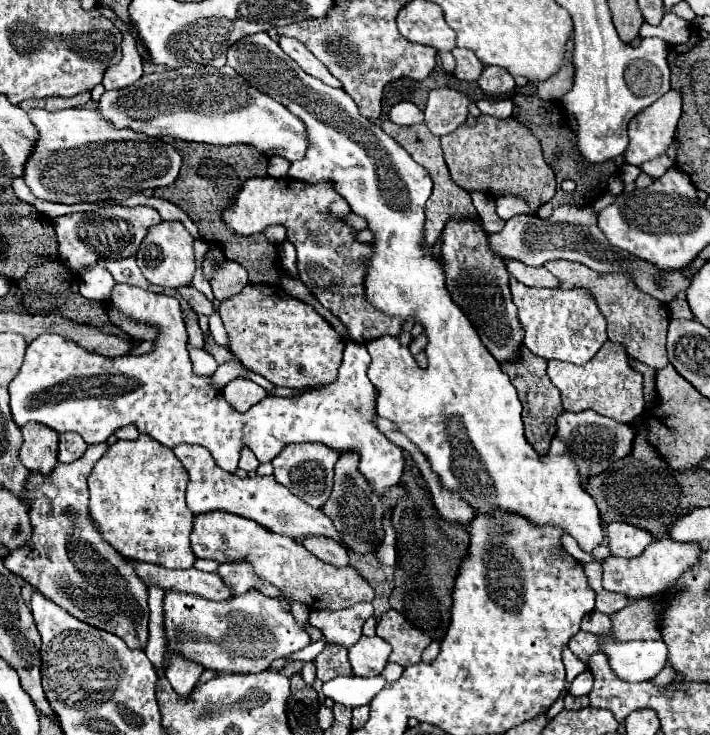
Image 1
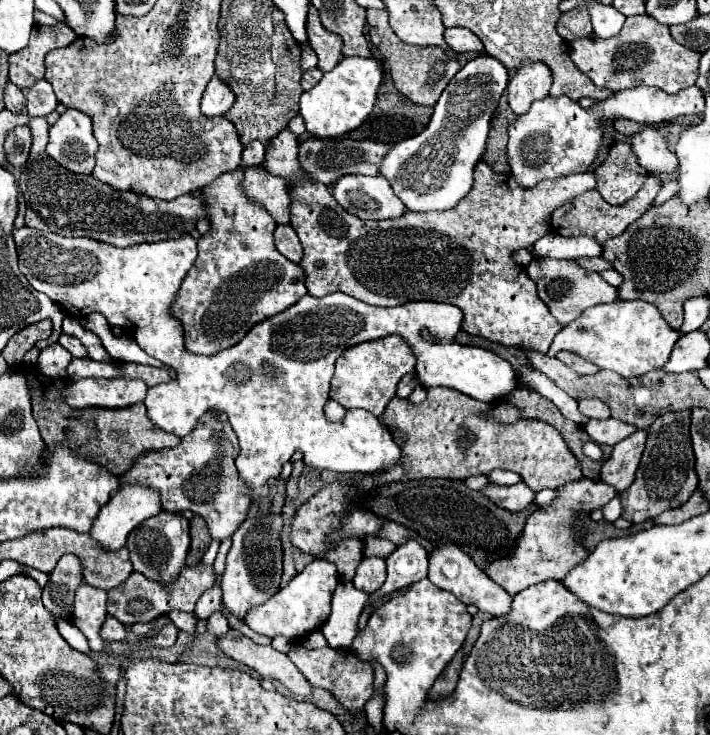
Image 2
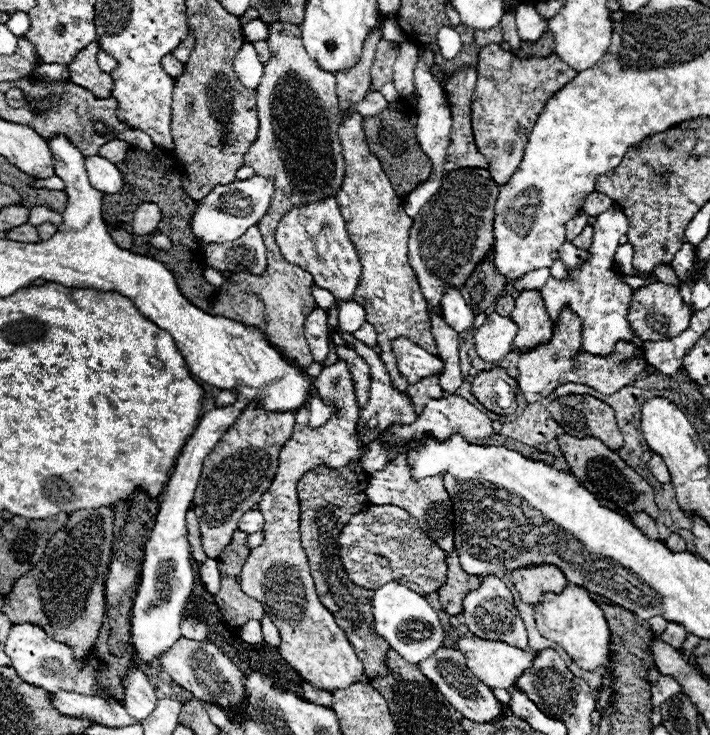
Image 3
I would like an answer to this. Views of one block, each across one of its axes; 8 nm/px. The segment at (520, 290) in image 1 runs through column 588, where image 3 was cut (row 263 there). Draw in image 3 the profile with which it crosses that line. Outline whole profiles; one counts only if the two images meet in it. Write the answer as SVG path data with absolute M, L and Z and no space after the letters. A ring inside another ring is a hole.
M334 196L302 208L294 208L290 214L286 214L276 228L276 242L284 258L310 272L318 286L328 288L336 296L336 302L352 300L362 266L356 256L356 248L346 234L344 218Z

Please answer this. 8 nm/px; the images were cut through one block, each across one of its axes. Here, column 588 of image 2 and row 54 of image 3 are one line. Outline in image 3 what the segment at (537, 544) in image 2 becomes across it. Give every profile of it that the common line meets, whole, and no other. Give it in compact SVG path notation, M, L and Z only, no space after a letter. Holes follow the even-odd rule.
M488 44L486 48L482 48L478 62L480 62L478 64L478 84L476 84L476 90L472 96L472 132L474 132L474 142L476 142L478 150L490 160L488 170L492 174L492 180L496 180L496 184L502 186L510 180L514 170L520 166L530 132L532 132L544 104L548 102L548 98L554 92L558 92L564 84L574 80L576 72L568 64L562 64L562 60L558 60L558 56L520 60L512 52L502 50L500 44Z

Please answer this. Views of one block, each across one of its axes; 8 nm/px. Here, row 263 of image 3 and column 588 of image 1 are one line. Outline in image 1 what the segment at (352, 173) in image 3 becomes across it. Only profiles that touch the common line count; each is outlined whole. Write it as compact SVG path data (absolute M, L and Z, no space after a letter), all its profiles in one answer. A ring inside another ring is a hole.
M606 342L592 360L582 366L568 364L562 360L548 362L548 376L552 384L562 394L564 410L568 412L582 412L592 408L594 412L614 418L616 422L630 424L636 416L644 412L644 394L642 394L642 374L630 368L628 354L622 344Z

